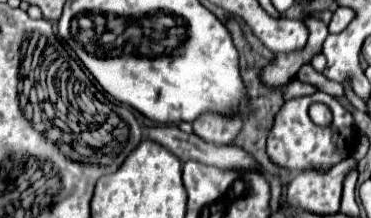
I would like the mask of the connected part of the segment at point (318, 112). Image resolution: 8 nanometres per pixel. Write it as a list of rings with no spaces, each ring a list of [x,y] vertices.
[[[314,103],[314,105],[310,107],[310,119],[312,119],[316,125],[320,125],[320,127],[330,127],[332,113],[330,113],[330,109],[328,109],[326,105]]]

